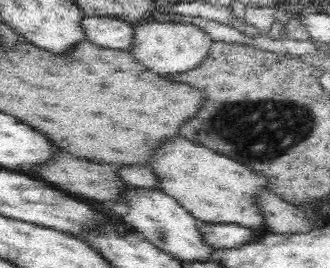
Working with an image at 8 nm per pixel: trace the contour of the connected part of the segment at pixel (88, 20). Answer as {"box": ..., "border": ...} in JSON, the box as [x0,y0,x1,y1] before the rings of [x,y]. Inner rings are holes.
{"box":[83,16,133,51],"border":[[[83,16],[85,39],[95,46],[127,51],[133,42],[133,26],[125,21],[103,16]]]}

